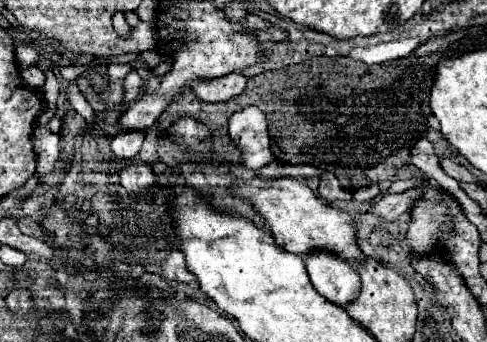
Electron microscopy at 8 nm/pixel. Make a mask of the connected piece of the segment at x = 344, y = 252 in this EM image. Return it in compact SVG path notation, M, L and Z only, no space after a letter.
M254 176L248 184L242 184L242 180L236 180L236 186L232 188L232 192L252 202L256 212L270 224L276 244L286 252L304 256L316 250L326 250L326 252L338 254L346 262L356 262L356 264L364 262L364 254L356 242L354 220L346 212L318 200L302 180L296 180L296 178L264 180L260 176Z

